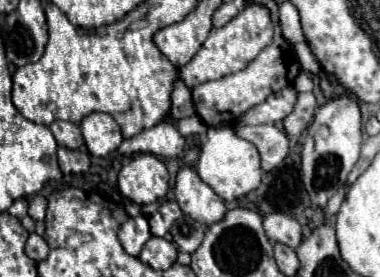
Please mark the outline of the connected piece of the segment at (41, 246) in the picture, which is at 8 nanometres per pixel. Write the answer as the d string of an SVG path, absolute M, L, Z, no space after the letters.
M31 233L25 245L25 253L33 259L33 261L43 261L45 255L49 255L49 247L45 243L43 237L39 237L37 233Z

